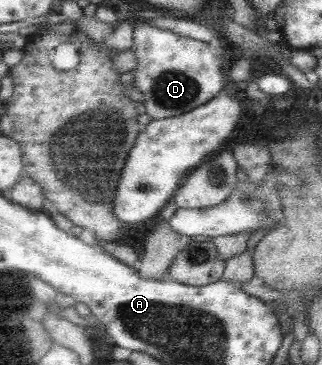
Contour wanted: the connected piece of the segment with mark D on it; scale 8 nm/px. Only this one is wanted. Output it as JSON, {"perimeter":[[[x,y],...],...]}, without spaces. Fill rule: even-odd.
{"perimeter":[[[142,18],[135,19],[137,23],[133,25],[132,45],[130,50],[134,52],[136,58],[136,67],[130,71],[133,75],[132,86],[136,87],[142,93],[144,114],[151,120],[164,119],[180,115],[202,105],[216,95],[222,89],[222,81],[228,79],[222,71],[222,60],[214,55],[210,43],[196,41],[188,37],[180,37],[172,31],[156,29],[147,23],[141,23]]]}

